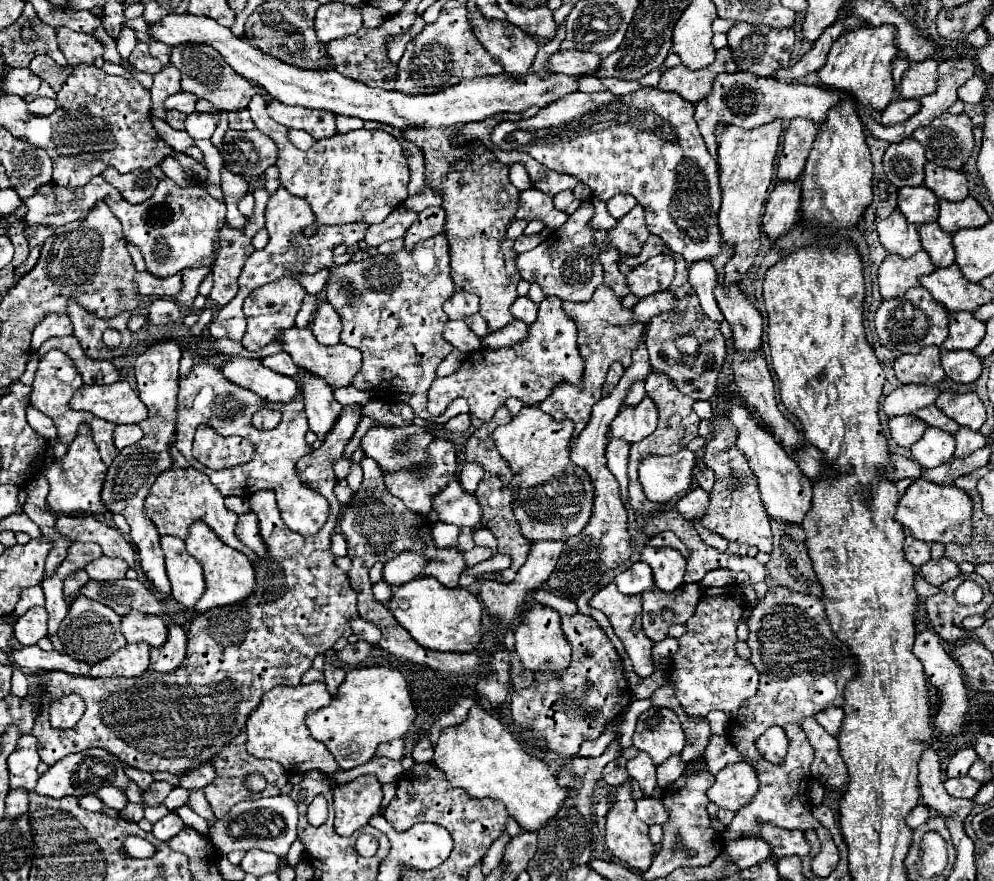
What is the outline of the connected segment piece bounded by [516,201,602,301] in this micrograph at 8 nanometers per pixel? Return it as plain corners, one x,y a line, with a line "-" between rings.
586,201
558,231
552,231
546,241
526,253
520,253
516,263
522,279
538,283
544,295
554,295
562,301
590,301
594,289
602,283
602,269
598,267
592,241
594,229
588,227
592,213
594,207

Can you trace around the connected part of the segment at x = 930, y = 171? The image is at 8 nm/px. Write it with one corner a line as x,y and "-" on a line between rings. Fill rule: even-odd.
926,163
924,185
936,193
938,199
964,201
968,197
968,183
962,171
946,169
936,163

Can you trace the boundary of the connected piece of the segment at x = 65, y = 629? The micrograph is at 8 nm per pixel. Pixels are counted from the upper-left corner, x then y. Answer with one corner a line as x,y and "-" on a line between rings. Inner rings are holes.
78,595
74,599
74,603
70,605
70,611
66,615
66,619
62,621
62,627
58,631
58,637
64,645
64,651
78,659
78,661
86,661
86,663
98,663
100,659
106,659
110,657
112,653
116,653
120,647
126,645
126,639
120,631
120,619
110,607
98,603
98,601
92,601
84,595

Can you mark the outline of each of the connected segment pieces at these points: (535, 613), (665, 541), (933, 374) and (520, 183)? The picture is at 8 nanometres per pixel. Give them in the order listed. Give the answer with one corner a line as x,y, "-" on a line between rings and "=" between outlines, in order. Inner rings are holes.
532,605
526,609
522,621
518,623
516,631
516,653
524,665
524,669
530,669
532,673
550,673
550,675
562,675
566,667
570,665
570,641
566,639
562,625
560,625
560,615
546,607
546,605
=
666,531
666,533
660,533
660,535
654,535
654,537
650,537
648,541
646,541
646,545
650,545
650,547
674,547
674,549
678,549
684,557
688,557
688,551
686,551
686,545
674,535
674,533
670,533
670,531
=
924,347
924,351
918,355
900,355
894,363
894,371
900,383
934,385
944,379
944,369
940,365
940,349
=
522,163
510,165
510,181
512,181
512,185
514,185
516,189
520,189
520,191
524,191
526,187
532,187
530,175
528,175
528,171
524,169

